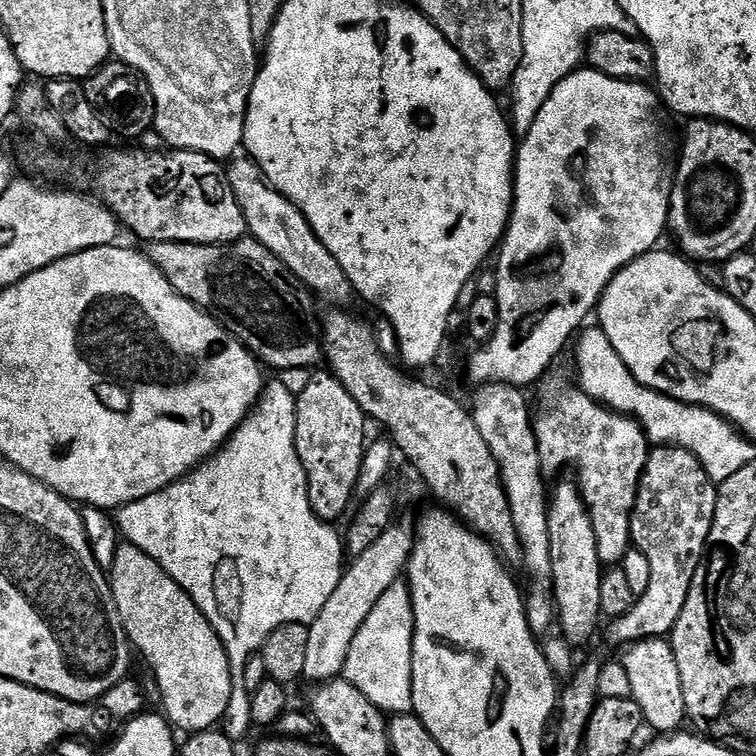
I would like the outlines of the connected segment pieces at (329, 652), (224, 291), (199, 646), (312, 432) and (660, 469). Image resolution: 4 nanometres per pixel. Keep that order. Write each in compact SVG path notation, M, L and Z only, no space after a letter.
M393 526L386 530L386 534L382 534L382 538L378 538L378 542L374 542L374 546L369 546L343 569L343 576L335 587L334 594L327 599L318 618L308 625L310 643L303 674L305 681L327 682L337 679L343 673L350 646L354 643L354 634L358 634L362 622L366 622L370 610L378 606L378 598L382 598L382 594L386 594L386 590L390 590L390 586L401 579L408 565L413 543L414 534L410 528Z
M245 238L229 244L187 244L154 240L147 245L146 255L158 270L162 270L166 282L174 286L177 294L213 316L230 335L242 342L242 346L248 348L261 365L312 370L319 365L316 363L321 363L324 351L322 320L319 315L316 317L317 301L313 293L258 241Z
M127 542L121 543L114 554L114 566L110 570L110 583L114 602L118 606L118 614L122 618L122 626L126 630L129 641L137 653L144 655L146 663L152 667L156 675L156 684L160 687L160 696L164 699L163 715L173 729L184 731L184 734L215 729L221 723L226 714L226 706L230 702L230 690L232 689L232 675L230 674L230 662L214 626L198 610L198 606L162 570L162 566L150 554L138 550L138 546Z
M316 370L296 396L296 433L294 442L298 458L306 470L310 506L318 519L337 522L349 515L348 507L358 496L356 487L366 451L362 406L354 402L350 390L338 382L331 371Z
M656 446L649 451L630 518L630 534L635 551L646 554L646 562L650 562L650 586L646 586L646 594L636 598L630 611L615 617L609 623L612 625L608 628L608 640L614 647L623 649L625 646L643 640L658 640L667 637L674 630L682 614L682 606L686 606L686 594L690 594L694 574L701 560L704 559L708 547L708 535L714 522L717 491L717 485L713 484L706 474L702 462L698 462L698 458L694 458L690 450Z

